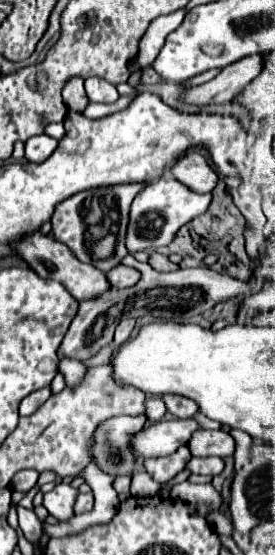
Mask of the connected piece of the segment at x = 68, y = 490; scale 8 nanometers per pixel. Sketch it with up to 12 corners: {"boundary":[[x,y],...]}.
{"boundary":[[58,484],[44,494],[44,508],[58,522],[74,516],[78,490]]}

